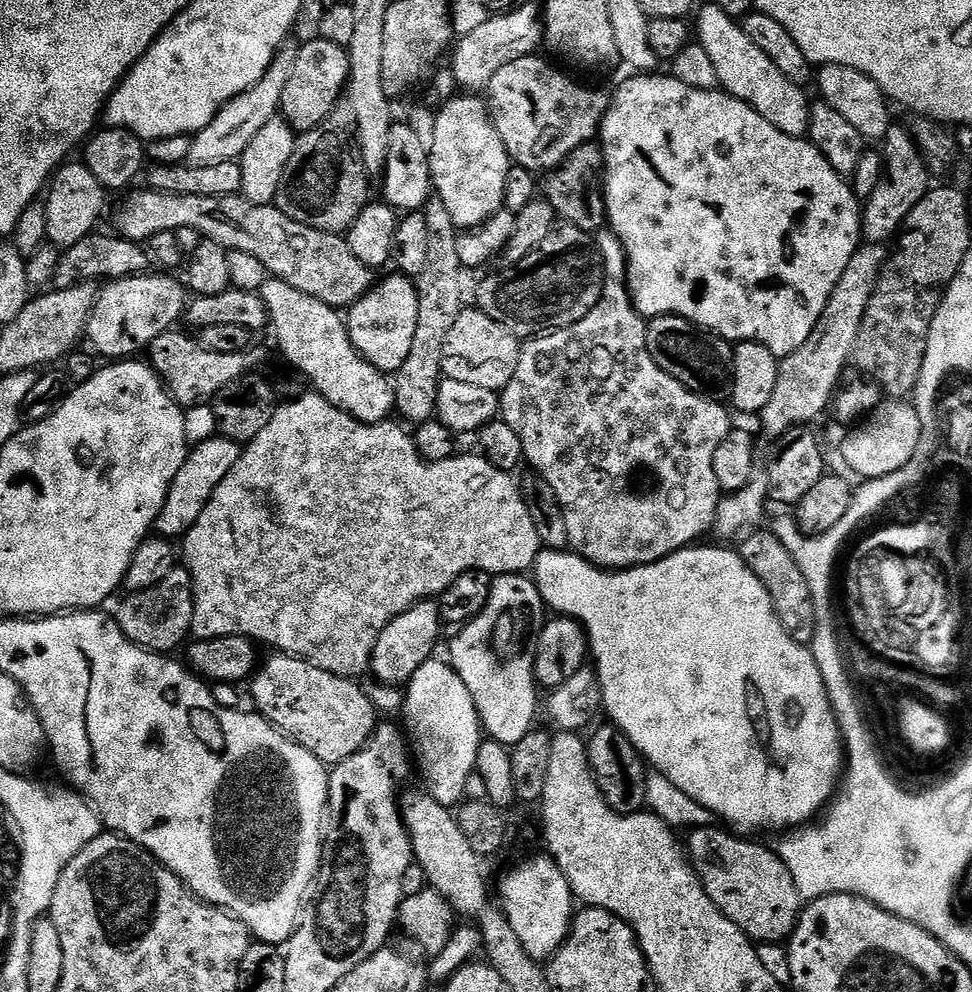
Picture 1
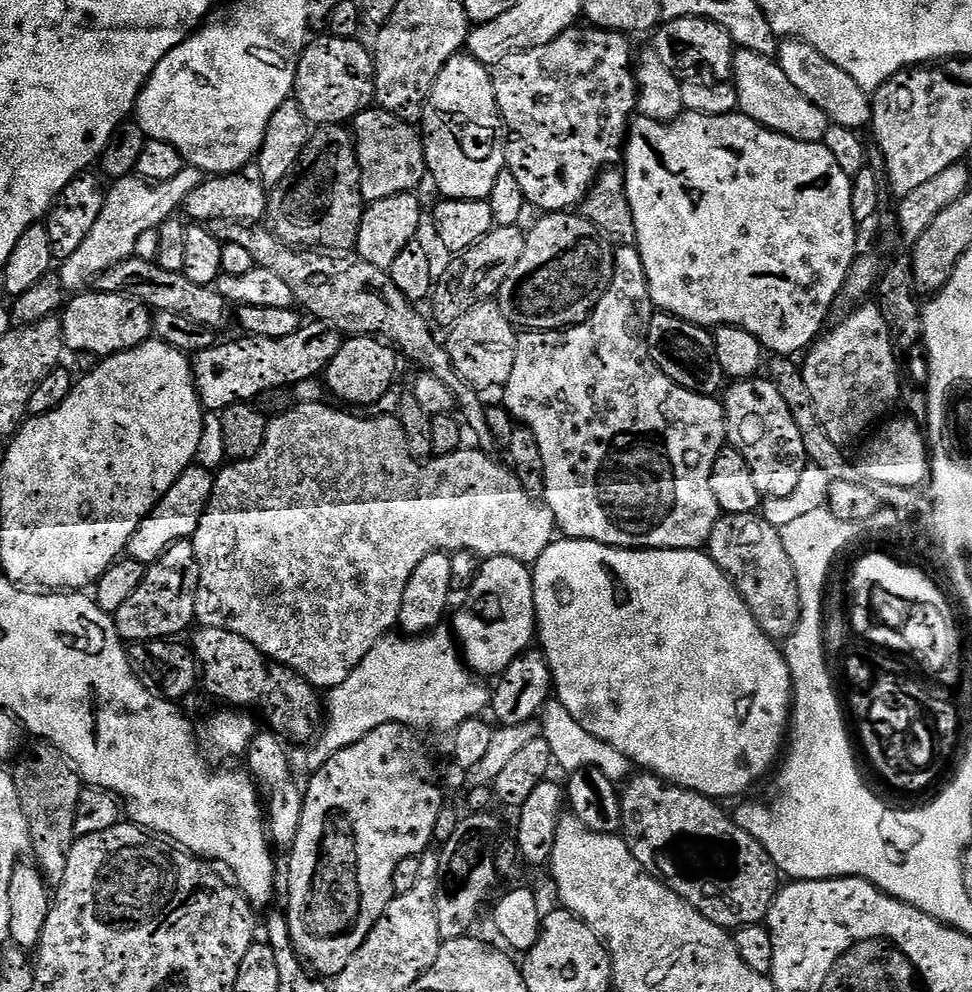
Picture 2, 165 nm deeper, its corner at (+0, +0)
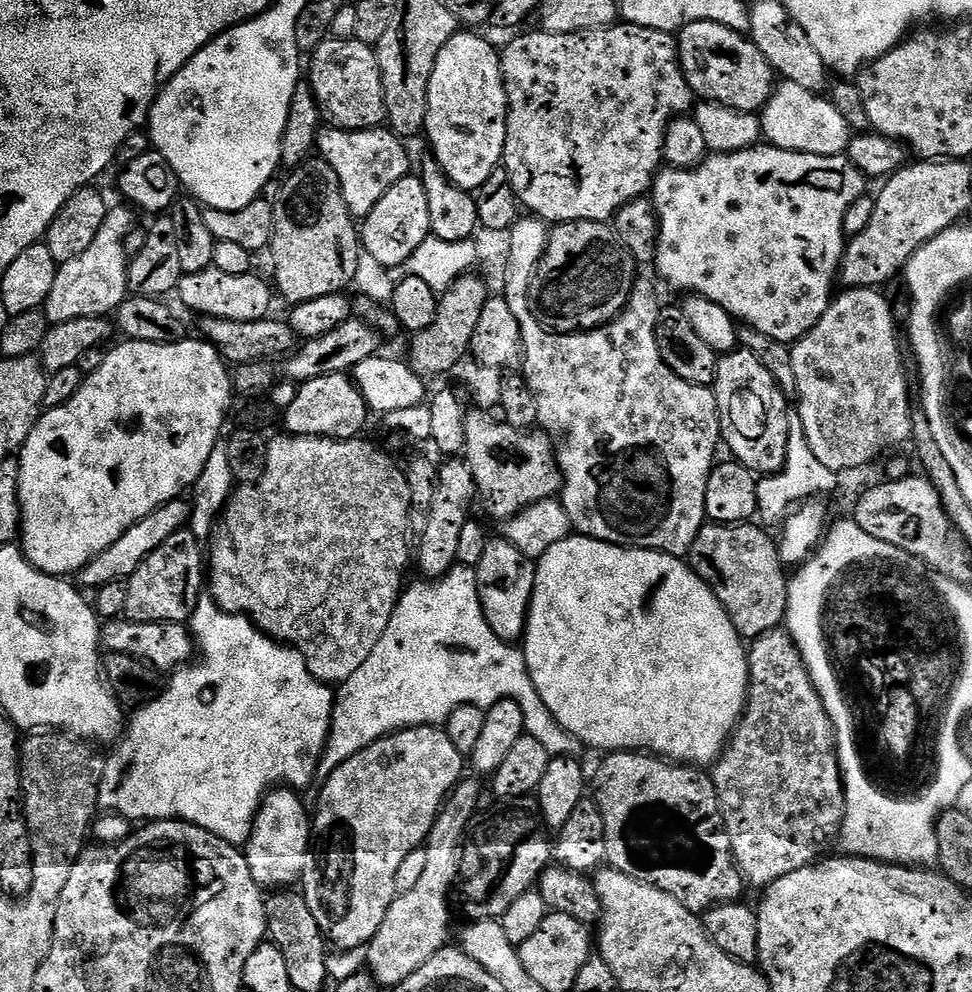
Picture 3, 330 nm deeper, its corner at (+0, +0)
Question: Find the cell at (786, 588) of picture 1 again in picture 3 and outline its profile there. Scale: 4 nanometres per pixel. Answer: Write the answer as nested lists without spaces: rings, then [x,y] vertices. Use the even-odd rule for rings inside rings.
[[[756,522],[705,523],[686,557],[692,569],[712,587],[726,614],[730,614],[738,634],[748,642],[767,632],[777,631],[784,624],[784,615],[788,613],[790,576],[784,573],[786,565],[780,559],[777,541],[773,537],[771,540],[763,530]]]

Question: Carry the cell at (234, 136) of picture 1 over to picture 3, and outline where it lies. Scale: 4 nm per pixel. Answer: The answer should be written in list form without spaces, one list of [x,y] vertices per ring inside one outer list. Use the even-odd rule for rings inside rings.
[[[109,207],[106,222],[102,222],[102,230],[94,237],[86,250],[78,258],[70,258],[70,262],[59,265],[54,278],[54,287],[50,289],[50,298],[46,298],[42,309],[49,325],[70,322],[74,318],[111,317],[123,300],[127,300],[128,290],[128,261],[124,243],[126,234],[134,227],[133,209]]]

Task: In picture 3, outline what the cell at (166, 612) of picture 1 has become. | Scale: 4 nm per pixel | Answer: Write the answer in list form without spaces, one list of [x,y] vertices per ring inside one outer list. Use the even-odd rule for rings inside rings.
[[[190,530],[170,534],[126,581],[124,616],[134,622],[191,621],[196,603],[206,588],[206,548]]]

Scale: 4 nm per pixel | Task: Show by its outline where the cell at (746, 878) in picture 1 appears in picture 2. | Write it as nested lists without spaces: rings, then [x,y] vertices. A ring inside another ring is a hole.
[[[636,774],[627,781],[626,787],[622,792],[620,805],[622,806],[622,814],[624,815],[624,826],[622,835],[628,841],[628,847],[632,849],[634,858],[644,867],[645,872],[665,881],[668,887],[673,888],[677,894],[685,900],[690,906],[694,906],[703,914],[710,922],[714,922],[719,928],[735,930],[737,928],[745,928],[751,924],[764,924],[768,918],[768,912],[772,909],[772,903],[776,900],[776,894],[782,887],[782,873],[777,868],[775,862],[770,858],[770,854],[766,849],[758,843],[750,834],[746,834],[746,830],[742,830],[736,825],[735,819],[731,815],[728,816],[719,808],[717,801],[710,796],[703,796],[701,792],[695,792],[689,788],[680,788],[676,784],[670,784],[666,780],[660,779],[655,774]]]

